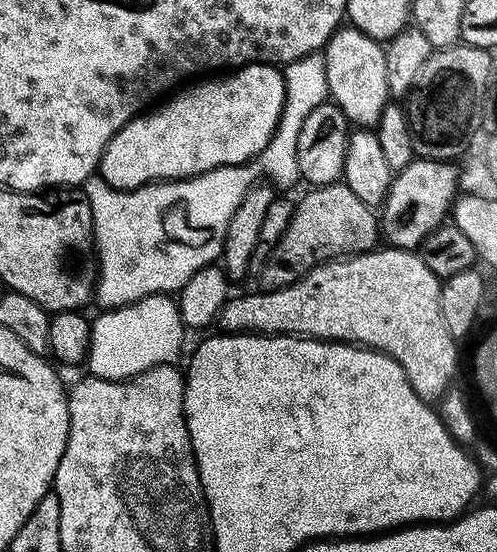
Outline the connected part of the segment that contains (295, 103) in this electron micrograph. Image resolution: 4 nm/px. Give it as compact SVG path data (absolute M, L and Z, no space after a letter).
M321 52L310 53L306 57L296 59L292 64L285 66L284 76L286 79L286 102L282 108L282 118L278 120L276 131L272 135L272 139L262 148L257 158L245 165L225 165L224 167L216 167L212 171L204 171L195 177L186 177L182 181L153 181L150 185L142 185L139 189L113 189L113 187L105 181L101 175L95 175L88 178L84 183L84 192L88 203L92 207L92 223L94 224L94 247L96 250L96 260L98 262L98 279L96 282L96 301L102 304L103 310L118 309L121 305L131 305L145 297L156 297L159 295L174 295L179 289L184 287L184 283L188 283L188 279L192 279L192 275L196 275L196 271L200 271L205 265L215 264L221 258L222 244L224 243L224 235L228 231L228 219L232 219L232 215L236 215L236 207L240 207L240 199L244 199L246 192L259 184L261 173L267 173L269 180L275 186L299 184L300 174L298 172L298 156L296 155L296 143L300 143L300 127L304 127L304 119L313 109L320 107L329 98L328 79L326 78L326 59Z

